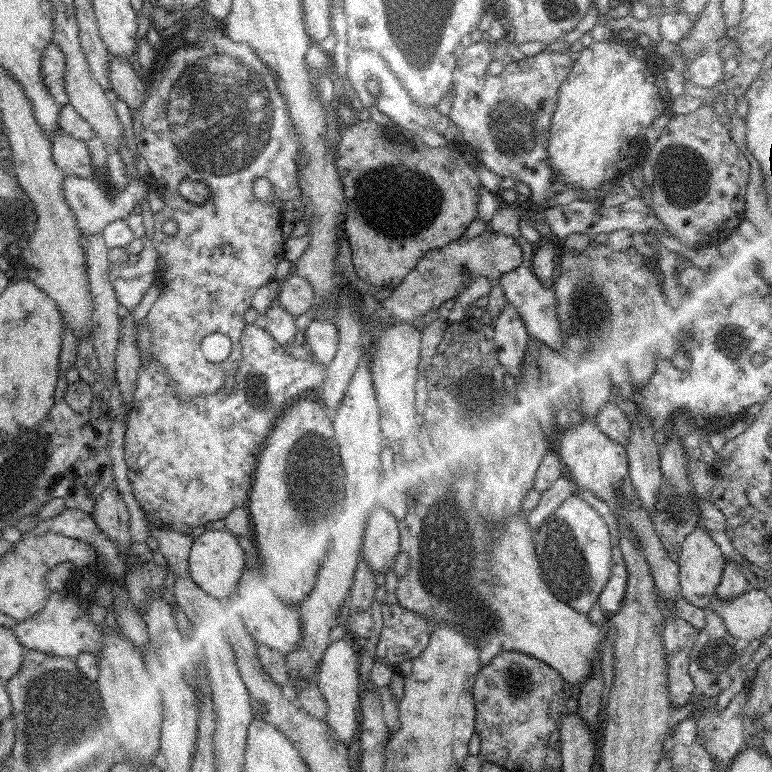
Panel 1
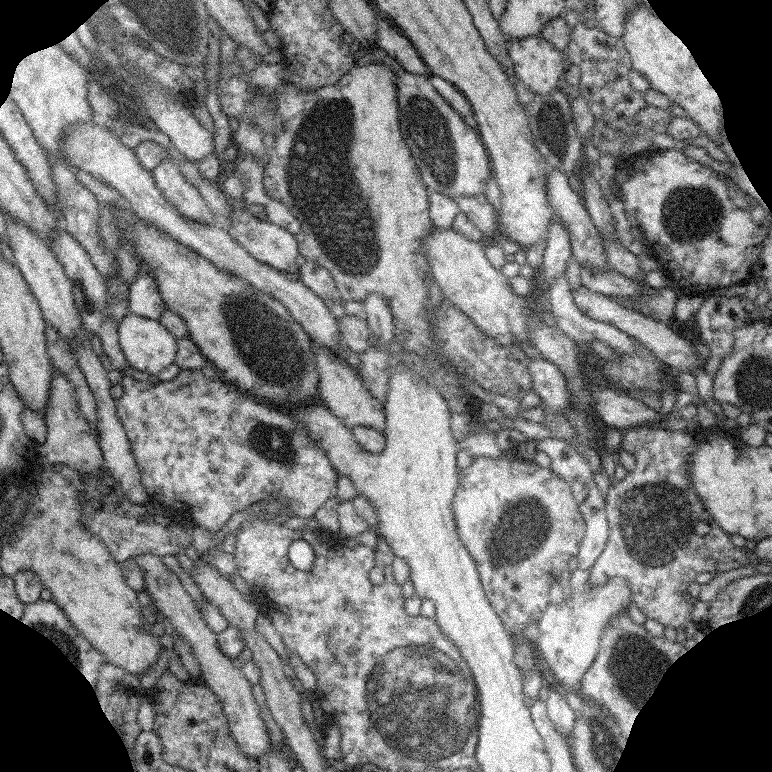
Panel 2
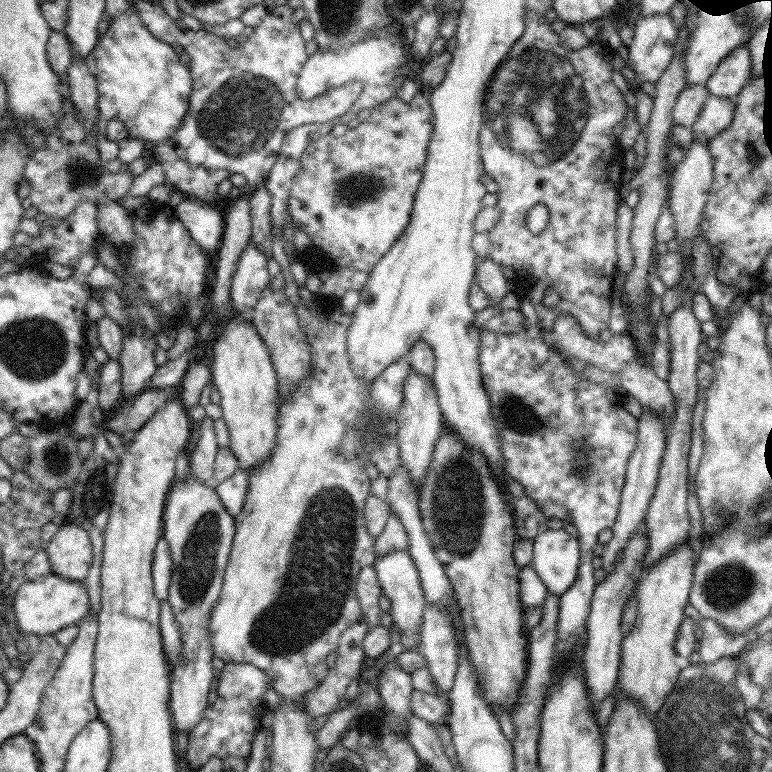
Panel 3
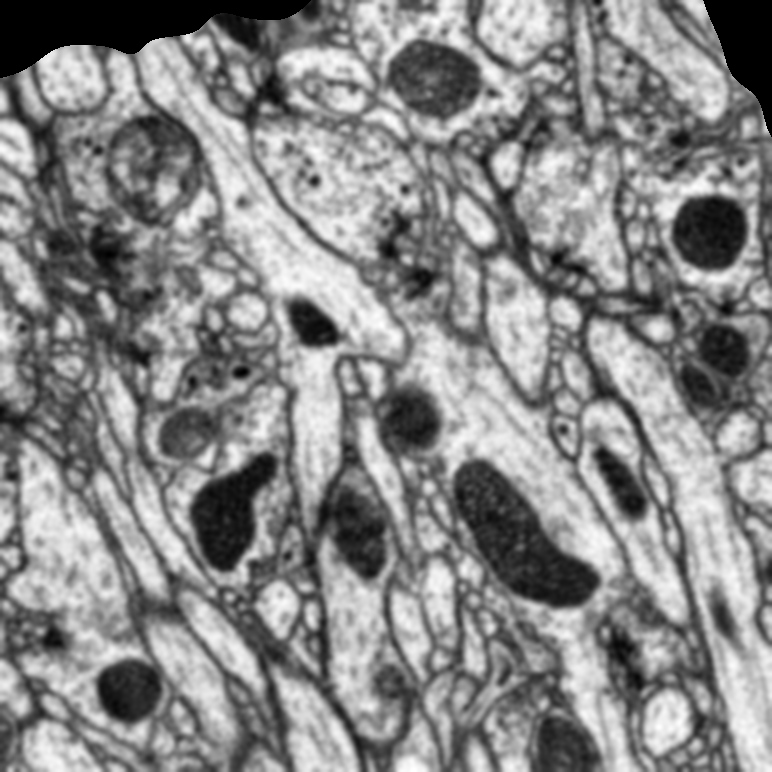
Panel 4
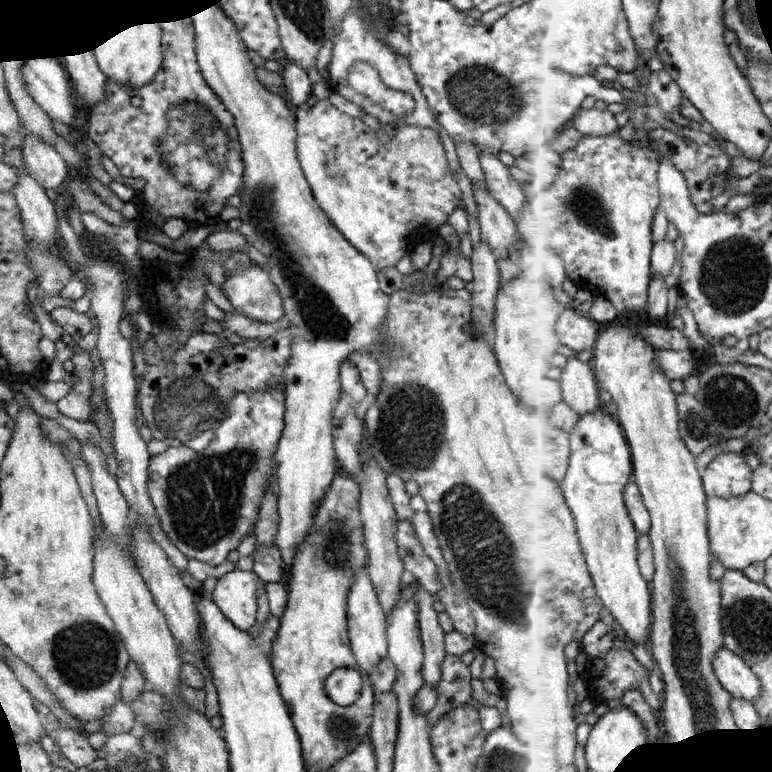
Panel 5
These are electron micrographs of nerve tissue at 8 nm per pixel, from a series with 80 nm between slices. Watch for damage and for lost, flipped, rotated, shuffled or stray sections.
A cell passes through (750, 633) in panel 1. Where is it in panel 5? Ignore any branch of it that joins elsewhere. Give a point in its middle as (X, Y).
(744, 529)

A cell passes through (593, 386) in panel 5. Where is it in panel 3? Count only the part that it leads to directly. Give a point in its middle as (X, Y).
(201, 462)

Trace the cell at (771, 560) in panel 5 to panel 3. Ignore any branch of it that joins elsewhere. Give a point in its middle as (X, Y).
(22, 702)

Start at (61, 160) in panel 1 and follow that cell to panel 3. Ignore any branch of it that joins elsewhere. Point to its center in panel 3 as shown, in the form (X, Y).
(715, 115)

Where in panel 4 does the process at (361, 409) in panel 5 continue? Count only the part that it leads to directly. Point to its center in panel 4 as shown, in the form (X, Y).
(375, 375)

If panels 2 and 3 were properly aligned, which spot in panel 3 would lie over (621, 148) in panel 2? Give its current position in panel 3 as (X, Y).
(54, 442)

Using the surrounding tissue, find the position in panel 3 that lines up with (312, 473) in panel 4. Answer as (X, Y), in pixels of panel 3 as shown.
(484, 444)

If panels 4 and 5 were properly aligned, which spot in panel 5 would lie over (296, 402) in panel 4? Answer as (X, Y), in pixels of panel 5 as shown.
(295, 396)

